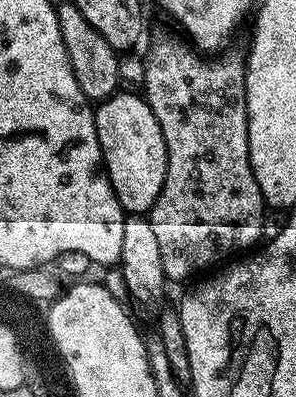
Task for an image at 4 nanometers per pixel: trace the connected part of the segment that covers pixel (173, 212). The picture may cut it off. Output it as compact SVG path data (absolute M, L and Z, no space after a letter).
M164 37L159 43L154 43L150 48L146 51L146 64L142 67L142 83L146 86L146 91L144 90L144 98L146 100L146 104L152 109L152 113L156 117L156 121L160 121L160 129L164 133L164 145L166 146L166 176L164 177L164 185L160 189L160 197L156 197L156 201L154 202L154 207L151 211L148 212L148 218L150 220L150 224L152 225L152 233L156 233L156 241L160 245L160 257L162 258L162 274L165 276L167 280L170 279L190 279L193 275L198 275L201 271L209 272L211 269L217 268L219 264L218 262L221 259L229 260L231 257L229 255L234 255L237 251L246 251L249 252L251 248L255 246L254 242L257 241L258 238L262 235L262 211L264 212L264 204L262 202L262 194L258 191L258 182L256 181L256 177L254 176L254 170L251 169L250 163L250 143L248 142L247 135L247 95L246 95L246 69L247 64L245 58L242 58L238 55L224 55L222 57L212 57L210 59L206 59L202 57L200 54L196 53L188 44L180 41L176 37Z

